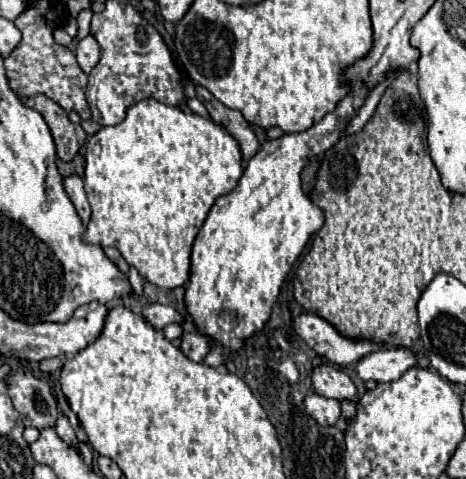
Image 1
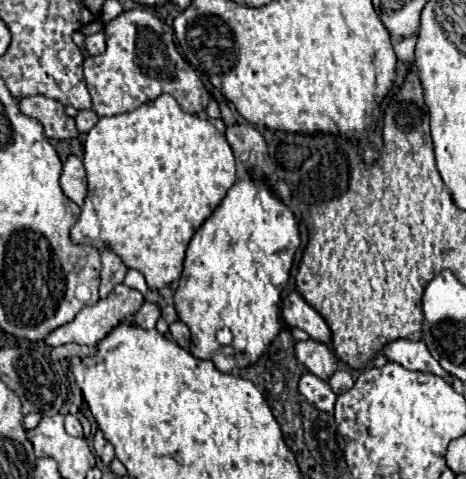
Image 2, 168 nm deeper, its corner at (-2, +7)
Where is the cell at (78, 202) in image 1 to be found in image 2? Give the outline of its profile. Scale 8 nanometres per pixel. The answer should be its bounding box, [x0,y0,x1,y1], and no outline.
[60,155,86,205]

